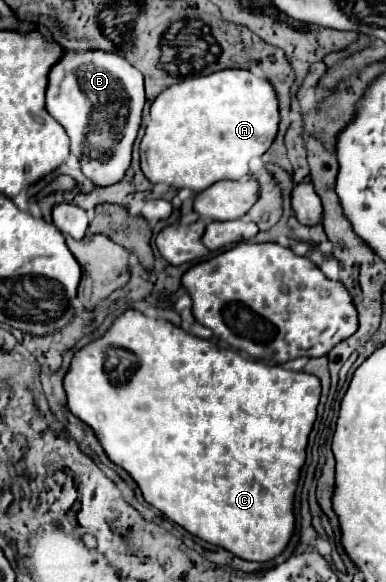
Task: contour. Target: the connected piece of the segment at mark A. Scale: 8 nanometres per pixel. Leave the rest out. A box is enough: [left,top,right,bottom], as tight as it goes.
[140,70,280,192]

